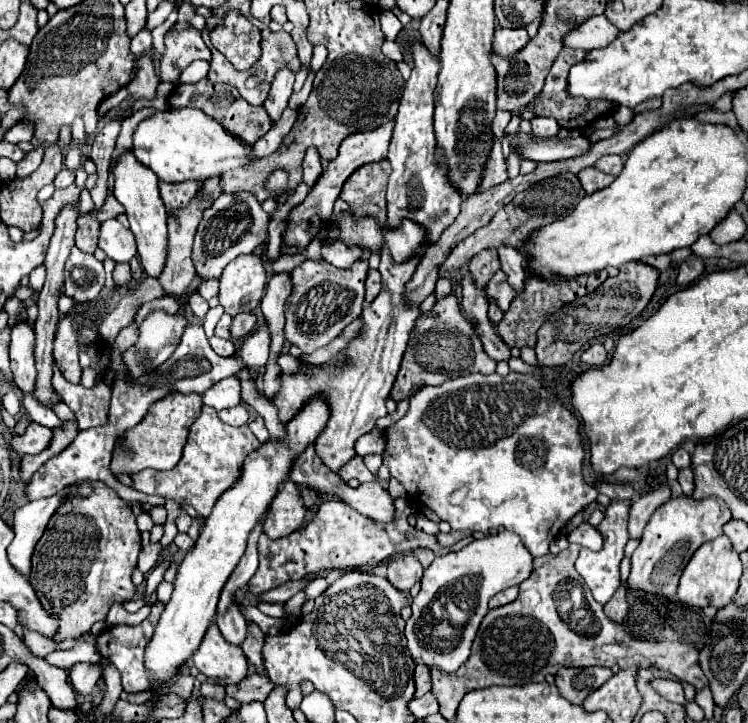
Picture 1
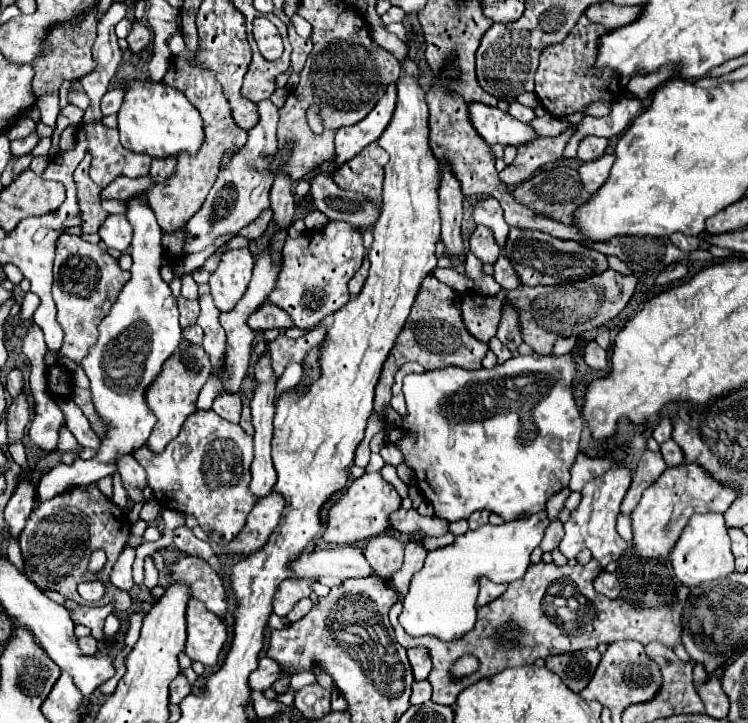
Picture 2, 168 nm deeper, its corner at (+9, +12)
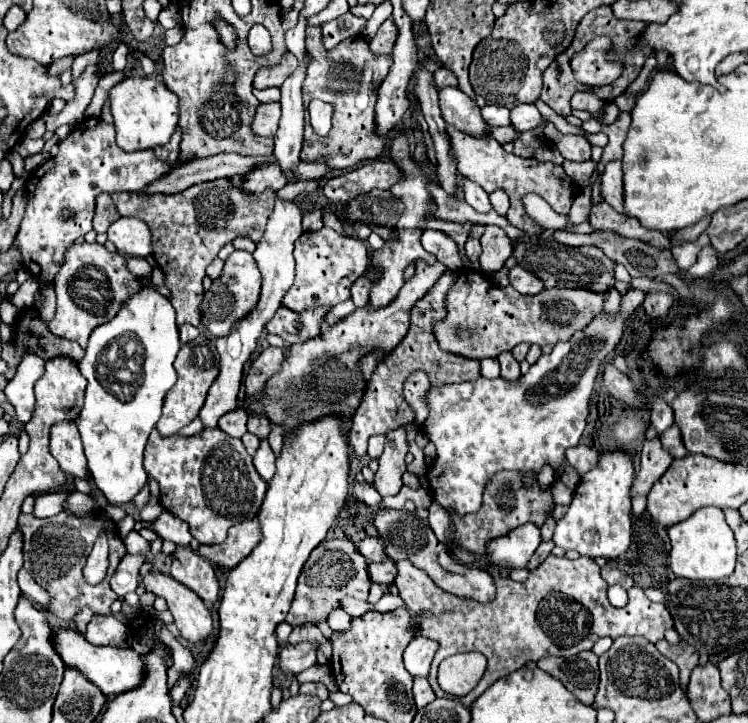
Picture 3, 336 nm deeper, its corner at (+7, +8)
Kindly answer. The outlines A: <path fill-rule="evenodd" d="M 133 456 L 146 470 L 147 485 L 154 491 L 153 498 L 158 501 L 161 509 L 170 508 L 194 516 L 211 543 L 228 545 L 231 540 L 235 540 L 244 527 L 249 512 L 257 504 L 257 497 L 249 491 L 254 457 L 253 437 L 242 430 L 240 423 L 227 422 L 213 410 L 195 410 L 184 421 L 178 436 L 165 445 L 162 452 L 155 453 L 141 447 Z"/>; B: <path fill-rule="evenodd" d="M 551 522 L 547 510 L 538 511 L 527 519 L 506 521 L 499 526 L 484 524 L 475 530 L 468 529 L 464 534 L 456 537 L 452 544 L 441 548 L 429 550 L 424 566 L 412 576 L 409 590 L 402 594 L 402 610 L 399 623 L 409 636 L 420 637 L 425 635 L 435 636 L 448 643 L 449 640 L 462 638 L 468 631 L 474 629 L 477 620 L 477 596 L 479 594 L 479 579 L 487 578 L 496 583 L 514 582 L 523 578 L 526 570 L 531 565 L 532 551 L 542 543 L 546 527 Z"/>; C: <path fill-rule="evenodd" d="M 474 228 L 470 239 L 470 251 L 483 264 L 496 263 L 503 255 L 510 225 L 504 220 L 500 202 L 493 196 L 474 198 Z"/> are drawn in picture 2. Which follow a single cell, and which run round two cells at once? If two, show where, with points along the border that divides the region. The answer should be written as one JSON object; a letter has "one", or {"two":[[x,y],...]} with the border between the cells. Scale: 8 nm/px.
{"A":"one","B":"one","C":{"two":[[474,226],[477,224],[487,226],[492,231],[495,240],[503,248]]}}

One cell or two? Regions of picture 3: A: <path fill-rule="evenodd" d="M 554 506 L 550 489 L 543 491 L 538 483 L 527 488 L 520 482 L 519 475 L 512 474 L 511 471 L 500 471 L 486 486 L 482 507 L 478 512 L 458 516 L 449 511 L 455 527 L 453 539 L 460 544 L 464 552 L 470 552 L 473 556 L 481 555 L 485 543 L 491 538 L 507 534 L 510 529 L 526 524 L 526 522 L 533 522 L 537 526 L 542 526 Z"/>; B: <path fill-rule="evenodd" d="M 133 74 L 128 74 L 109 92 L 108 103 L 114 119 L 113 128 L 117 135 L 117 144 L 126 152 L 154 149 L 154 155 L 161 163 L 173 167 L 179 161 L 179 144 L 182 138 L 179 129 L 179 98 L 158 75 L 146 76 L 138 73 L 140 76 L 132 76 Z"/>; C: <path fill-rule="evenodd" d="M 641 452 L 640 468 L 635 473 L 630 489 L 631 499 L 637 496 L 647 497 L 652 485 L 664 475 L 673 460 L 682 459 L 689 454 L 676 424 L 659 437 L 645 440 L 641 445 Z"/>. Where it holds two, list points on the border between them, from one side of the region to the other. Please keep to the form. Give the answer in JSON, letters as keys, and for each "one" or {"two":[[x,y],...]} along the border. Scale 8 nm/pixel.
{"A":"one","B":{"two":[[178,128],[167,143],[154,149]]},"C":{"two":[[659,437],[661,445],[675,459]]}}

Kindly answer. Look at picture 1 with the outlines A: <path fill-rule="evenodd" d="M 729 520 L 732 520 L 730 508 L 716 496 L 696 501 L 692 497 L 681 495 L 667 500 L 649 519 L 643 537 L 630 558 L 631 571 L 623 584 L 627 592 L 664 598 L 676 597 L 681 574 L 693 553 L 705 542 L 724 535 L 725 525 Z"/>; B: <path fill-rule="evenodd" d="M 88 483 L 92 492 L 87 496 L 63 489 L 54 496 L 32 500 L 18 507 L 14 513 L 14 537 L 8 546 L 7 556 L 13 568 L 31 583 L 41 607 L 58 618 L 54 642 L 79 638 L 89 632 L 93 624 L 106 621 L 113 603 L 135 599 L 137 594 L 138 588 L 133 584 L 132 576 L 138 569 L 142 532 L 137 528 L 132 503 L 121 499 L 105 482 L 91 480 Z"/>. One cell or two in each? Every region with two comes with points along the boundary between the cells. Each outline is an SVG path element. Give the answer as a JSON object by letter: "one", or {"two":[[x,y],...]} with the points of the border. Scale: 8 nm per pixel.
{"A":"one","B":{"two":[[69,491],[48,519],[42,534],[33,548],[30,557],[31,569],[28,579]]}}

